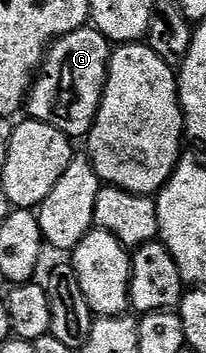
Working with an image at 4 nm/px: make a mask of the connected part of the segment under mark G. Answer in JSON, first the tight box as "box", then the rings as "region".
{"box":[26,28,110,140],"region":[[[95,28],[75,30],[56,39],[48,47],[39,71],[28,91],[26,114],[29,119],[58,128],[73,140],[83,139],[98,116],[104,85],[108,79],[110,43]]]}

